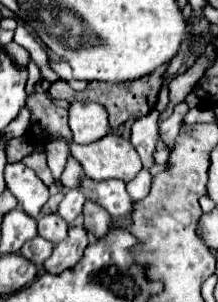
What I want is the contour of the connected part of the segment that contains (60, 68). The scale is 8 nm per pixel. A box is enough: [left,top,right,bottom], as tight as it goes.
[53,63,87,89]

